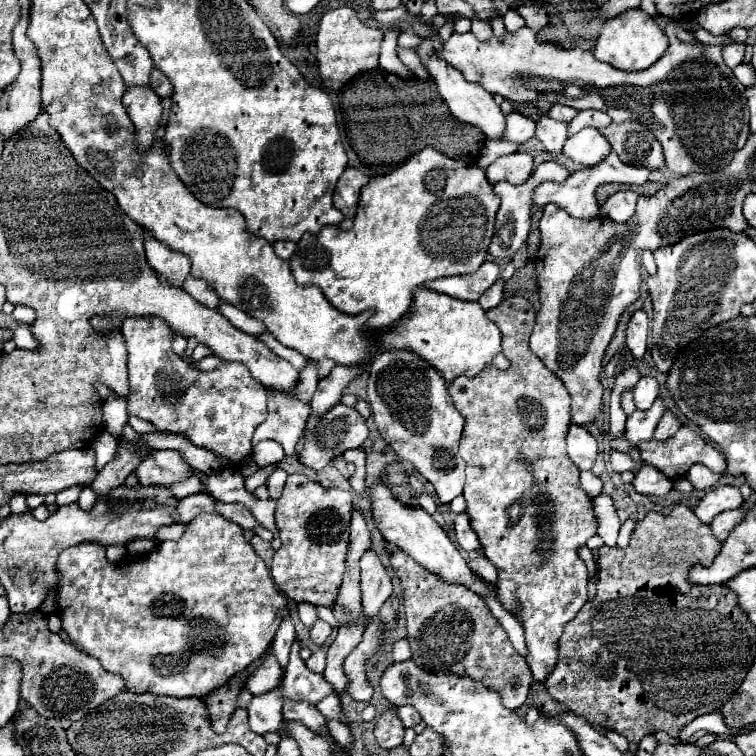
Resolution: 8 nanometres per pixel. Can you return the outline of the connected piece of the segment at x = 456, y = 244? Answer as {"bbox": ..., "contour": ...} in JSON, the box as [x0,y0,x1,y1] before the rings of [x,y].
{"bbox":[288,149,500,329],"contour":[[[422,149],[420,153],[416,153],[412,159],[408,159],[402,167],[398,167],[396,171],[388,173],[388,175],[380,175],[380,177],[374,177],[360,193],[360,203],[358,203],[358,211],[356,211],[356,217],[354,217],[354,225],[350,231],[342,231],[340,227],[332,227],[332,225],[326,225],[320,233],[306,233],[298,245],[296,245],[296,251],[294,255],[288,259],[288,265],[292,269],[292,275],[296,279],[298,285],[318,285],[322,289],[322,293],[326,295],[326,299],[342,313],[348,313],[348,315],[358,315],[362,311],[374,311],[374,315],[366,321],[366,329],[380,329],[380,327],[388,327],[392,325],[402,313],[406,313],[406,309],[410,309],[410,303],[412,303],[412,291],[424,283],[424,281],[432,281],[432,279],[440,279],[440,277],[450,277],[450,275],[468,275],[468,273],[476,273],[476,269],[480,269],[480,265],[484,263],[486,259],[486,253],[488,253],[488,245],[490,245],[490,239],[494,235],[494,217],[496,217],[496,211],[498,211],[498,205],[500,205],[500,197],[492,191],[492,185],[488,183],[486,175],[484,175],[484,169],[480,169],[478,165],[468,165],[464,161],[456,161],[456,159],[450,159],[446,157],[444,153],[436,151],[436,149]]]}

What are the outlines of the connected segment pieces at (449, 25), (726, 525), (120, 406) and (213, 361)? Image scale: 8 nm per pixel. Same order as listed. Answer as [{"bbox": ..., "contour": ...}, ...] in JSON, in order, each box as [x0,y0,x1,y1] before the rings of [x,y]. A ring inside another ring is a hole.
[{"bbox":[436,15,458,41],"contour":[[[446,15],[446,23],[436,31],[436,35],[440,37],[440,41],[448,41],[448,37],[454,33],[454,19],[458,19],[458,15]]]},{"bbox":[710,509,746,543],"contour":[[[736,509],[736,511],[724,511],[724,513],[720,513],[720,515],[716,515],[714,517],[714,521],[712,521],[712,525],[710,525],[710,529],[712,529],[712,535],[722,543],[726,537],[728,537],[728,533],[732,531],[732,527],[744,517],[746,513],[744,513],[744,509]]]},{"bbox":[104,397,128,437],"contour":[[[108,397],[104,401],[104,423],[106,423],[106,431],[112,437],[122,435],[126,423],[128,423],[126,399],[124,397]]]},{"bbox":[192,355,222,371],"contour":[[[209,355],[199,362],[192,362],[192,364],[196,365],[201,371],[212,371],[212,369],[216,369],[222,363],[222,360],[216,356]]]}]

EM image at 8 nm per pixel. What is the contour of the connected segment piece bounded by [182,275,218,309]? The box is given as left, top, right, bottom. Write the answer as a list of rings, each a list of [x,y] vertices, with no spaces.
[[[188,275],[186,281],[184,281],[184,285],[182,285],[182,289],[184,289],[186,293],[190,293],[190,295],[192,295],[196,301],[200,301],[202,305],[206,305],[206,307],[210,307],[210,309],[216,309],[216,307],[218,307],[218,295],[210,289],[210,285],[208,285],[206,281],[194,279],[192,275]]]

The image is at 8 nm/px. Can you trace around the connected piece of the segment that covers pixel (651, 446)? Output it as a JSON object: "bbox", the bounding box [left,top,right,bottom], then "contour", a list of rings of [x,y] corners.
{"bbox":[638,427,726,479],"contour":[[[680,427],[678,433],[674,437],[670,437],[668,441],[644,441],[638,445],[640,449],[640,459],[652,467],[656,467],[660,473],[664,473],[666,477],[670,479],[676,479],[676,477],[682,477],[686,475],[686,471],[690,469],[692,463],[702,463],[706,465],[710,471],[714,473],[724,473],[726,469],[726,461],[724,461],[724,455],[720,451],[716,451],[716,447],[712,443],[708,443],[706,439],[702,439],[696,431],[692,431],[690,427]]]}

